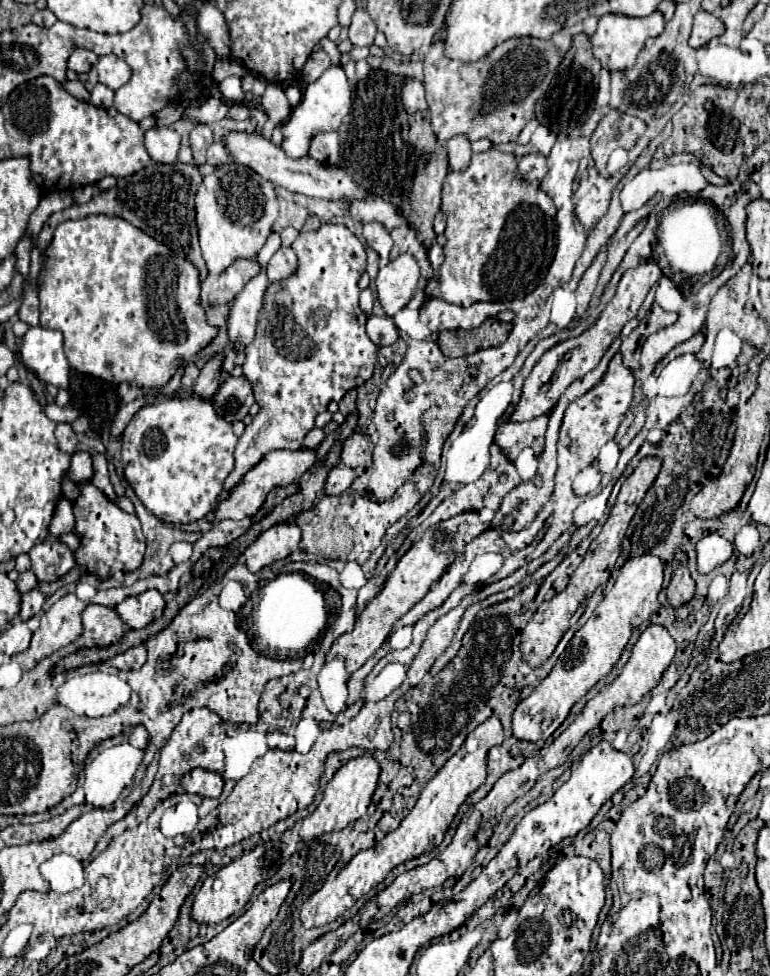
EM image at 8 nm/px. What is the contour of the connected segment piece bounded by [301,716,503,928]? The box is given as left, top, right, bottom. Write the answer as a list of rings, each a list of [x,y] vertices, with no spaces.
[[[491,716],[485,720],[485,724],[479,724],[463,742],[463,746],[445,762],[445,766],[429,780],[415,804],[415,808],[403,818],[397,830],[389,832],[375,848],[363,850],[351,858],[351,862],[337,874],[337,878],[329,884],[325,884],[319,892],[315,892],[303,906],[301,906],[301,922],[305,928],[323,926],[327,922],[333,922],[341,914],[345,914],[361,896],[365,896],[371,888],[381,884],[385,876],[399,864],[417,858],[425,852],[431,852],[443,842],[443,834],[453,822],[459,806],[467,800],[469,794],[473,794],[487,776],[487,752],[489,748],[503,742],[503,726],[497,716]]]

